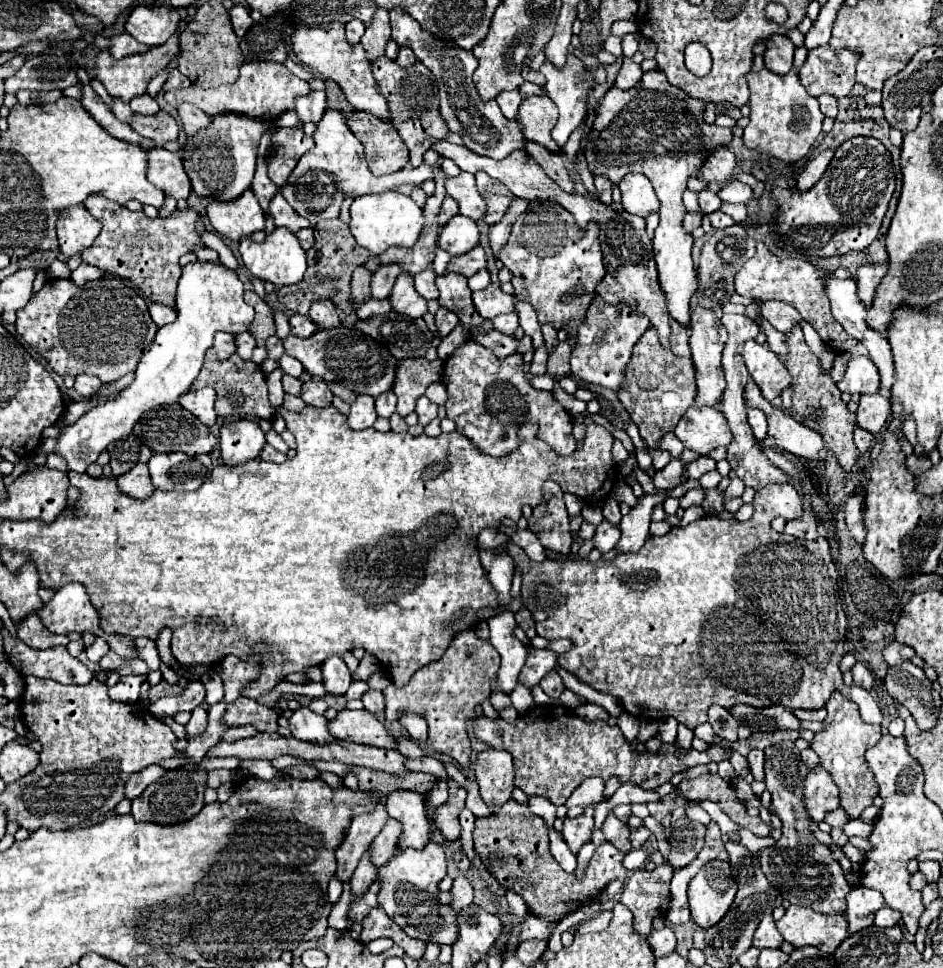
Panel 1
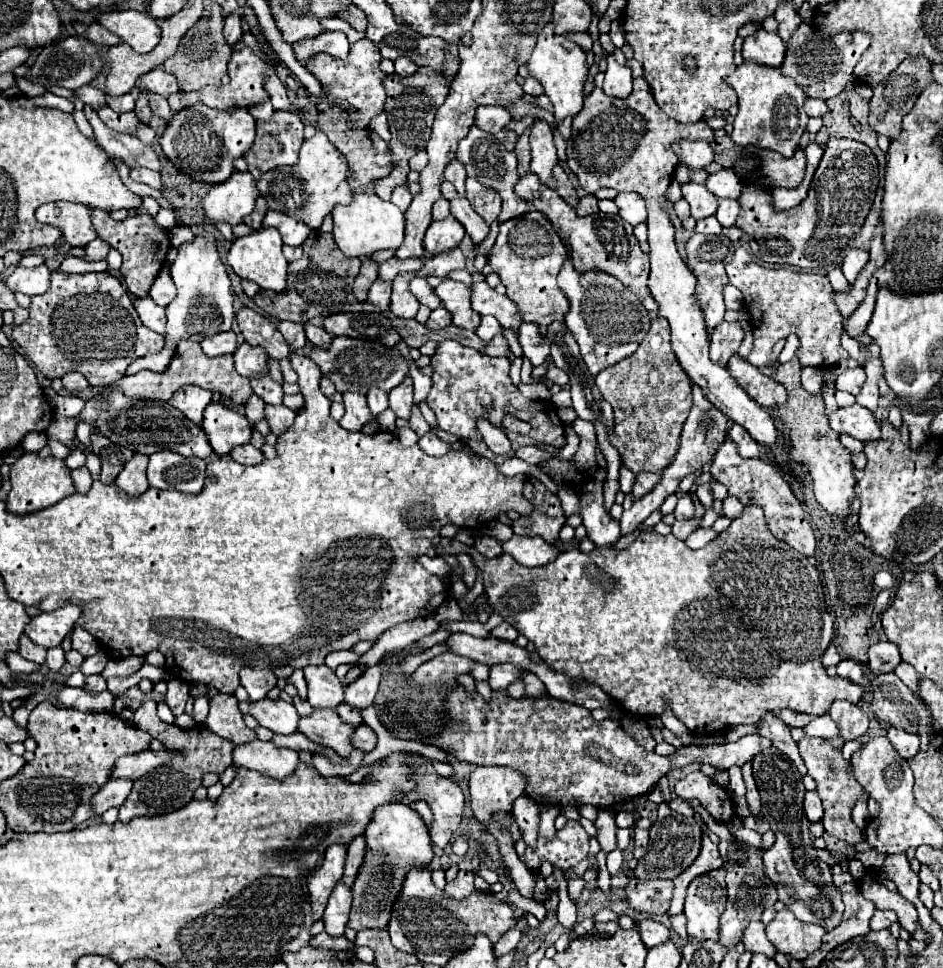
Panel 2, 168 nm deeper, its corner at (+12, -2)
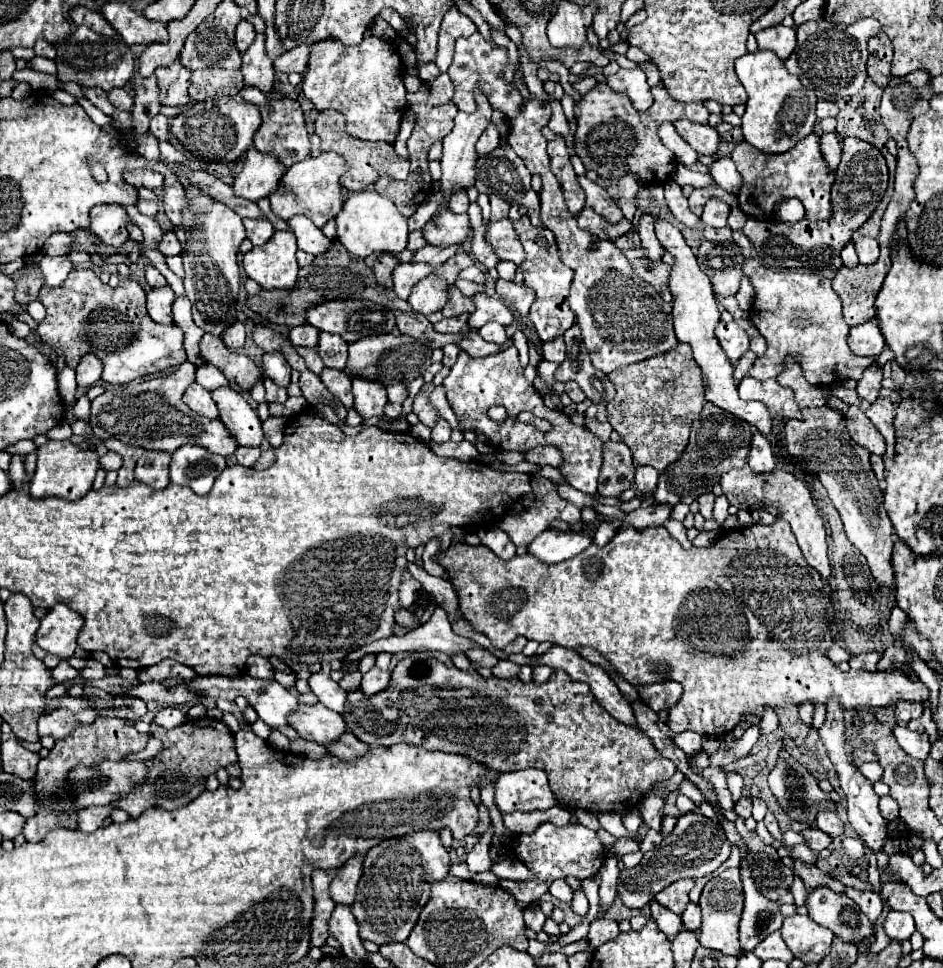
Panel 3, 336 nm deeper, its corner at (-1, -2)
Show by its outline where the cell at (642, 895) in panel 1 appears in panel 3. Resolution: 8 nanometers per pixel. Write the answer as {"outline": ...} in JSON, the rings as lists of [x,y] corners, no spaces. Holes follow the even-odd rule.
{"outline":[[[675,881],[675,885],[669,885],[661,893],[655,895],[655,901],[669,907],[673,913],[681,915],[689,903],[689,891],[695,881]]]}

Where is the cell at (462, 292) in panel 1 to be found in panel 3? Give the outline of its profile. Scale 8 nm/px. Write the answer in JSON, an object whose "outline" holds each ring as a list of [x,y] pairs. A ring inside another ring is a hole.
{"outline":[[[479,293],[479,295],[473,297],[473,303],[477,305],[477,311],[469,317],[471,329],[481,329],[489,321],[497,321],[503,327],[509,327],[513,323],[513,313],[501,299]]]}

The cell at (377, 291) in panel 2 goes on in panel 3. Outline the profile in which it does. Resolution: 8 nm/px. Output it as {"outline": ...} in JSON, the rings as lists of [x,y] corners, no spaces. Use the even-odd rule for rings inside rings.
{"outline":[[[399,263],[399,265],[395,267],[395,271],[393,271],[393,283],[395,283],[393,291],[395,291],[401,299],[407,299],[411,287],[413,287],[417,281],[421,281],[423,277],[431,275],[431,273],[433,273],[433,269],[431,269],[431,265],[427,265],[427,263]]]}

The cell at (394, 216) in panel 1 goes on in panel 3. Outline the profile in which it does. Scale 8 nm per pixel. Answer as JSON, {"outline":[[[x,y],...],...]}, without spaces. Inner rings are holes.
{"outline":[[[359,191],[349,193],[341,213],[337,215],[337,241],[343,247],[361,259],[369,257],[371,253],[401,253],[407,247],[407,219],[399,213],[395,203],[377,191]]]}

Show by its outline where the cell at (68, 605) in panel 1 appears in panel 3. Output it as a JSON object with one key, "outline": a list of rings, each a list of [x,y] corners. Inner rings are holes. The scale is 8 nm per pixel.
{"outline":[[[57,603],[41,619],[41,627],[37,629],[35,641],[47,653],[67,659],[75,653],[77,635],[81,627],[83,627],[83,617],[71,607]]]}

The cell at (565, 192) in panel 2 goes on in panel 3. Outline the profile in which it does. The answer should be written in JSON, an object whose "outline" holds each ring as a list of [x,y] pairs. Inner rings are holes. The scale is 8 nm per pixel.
{"outline":[[[579,177],[579,185],[585,189],[587,193],[587,205],[601,217],[609,219],[611,225],[617,225],[623,219],[623,213],[619,209],[619,205],[611,199],[611,195],[595,181],[589,181],[587,177]]]}

